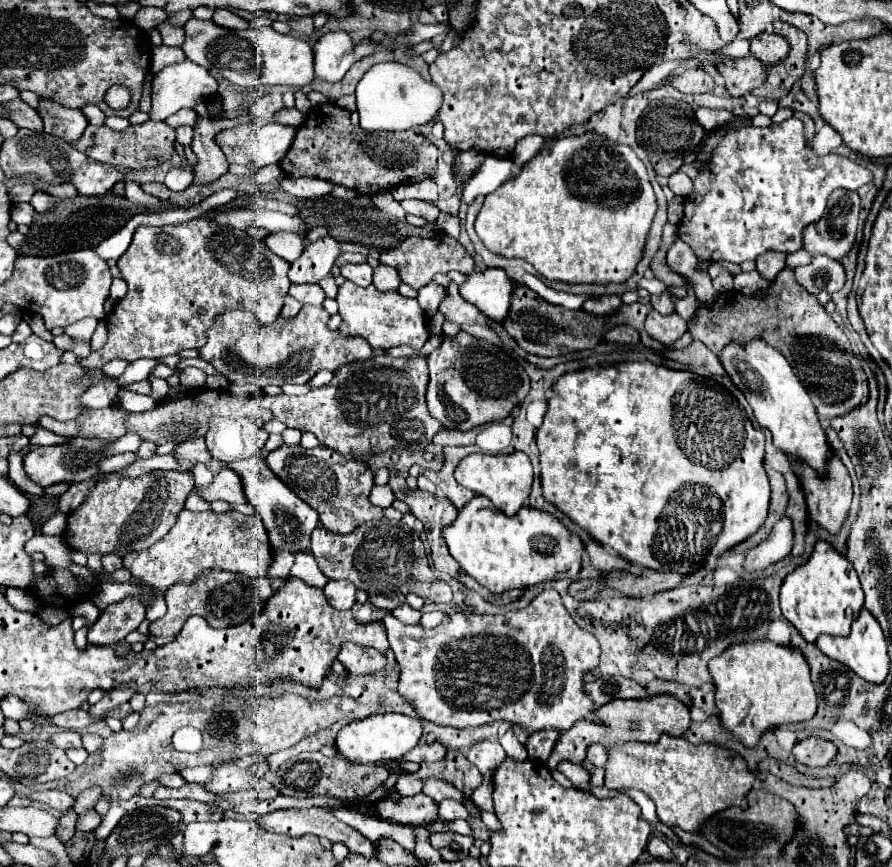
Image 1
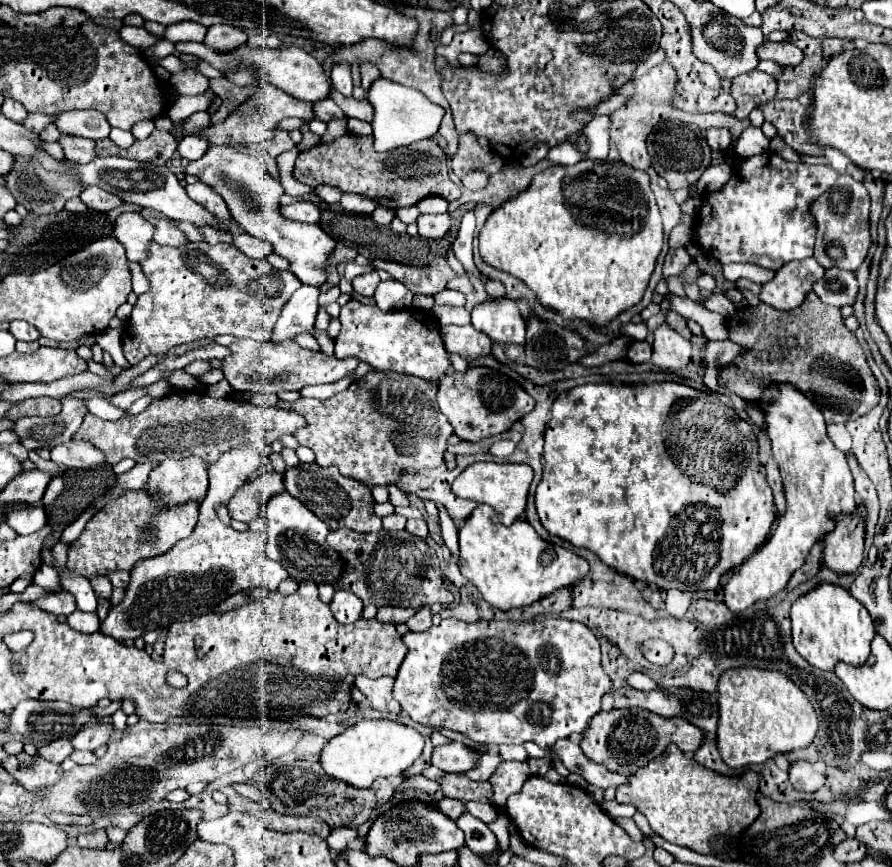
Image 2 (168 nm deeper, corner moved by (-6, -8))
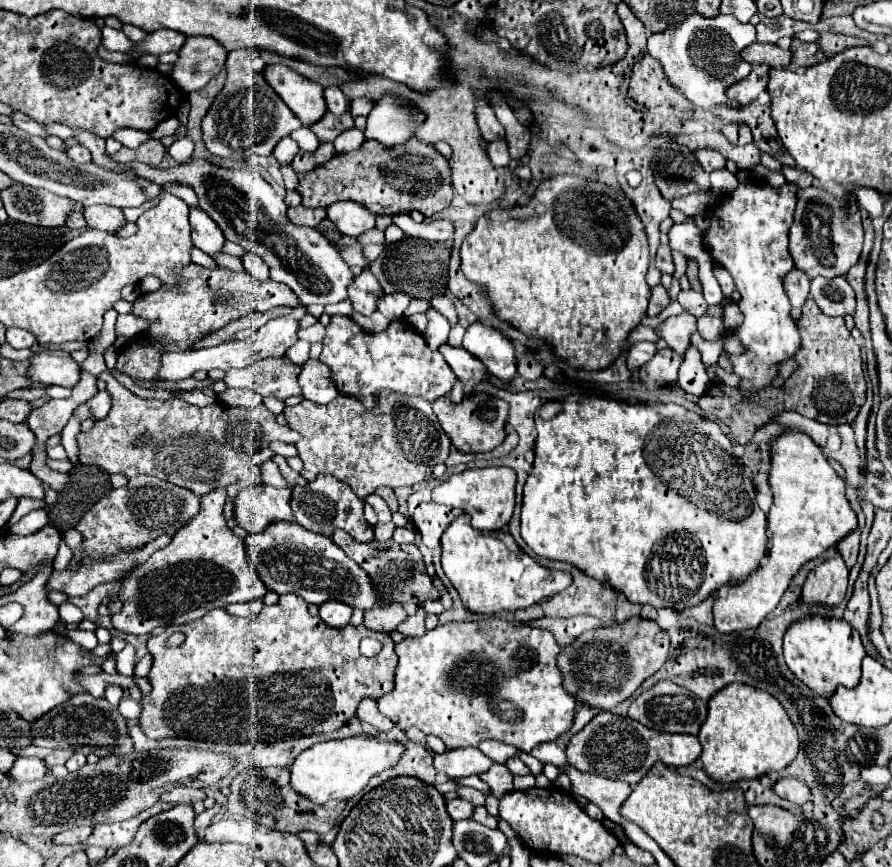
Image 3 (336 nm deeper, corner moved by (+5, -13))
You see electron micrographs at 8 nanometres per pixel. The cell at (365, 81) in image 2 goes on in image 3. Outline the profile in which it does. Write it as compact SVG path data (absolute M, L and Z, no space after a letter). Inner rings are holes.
M356 98L351 102L351 115L353 117L368 116L372 108L373 103L367 98Z

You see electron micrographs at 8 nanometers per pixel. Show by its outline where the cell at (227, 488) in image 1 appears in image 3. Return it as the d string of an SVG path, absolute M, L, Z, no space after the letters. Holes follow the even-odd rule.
M267 484L251 486L235 498L235 520L249 534L261 534L273 522L291 522L291 490Z

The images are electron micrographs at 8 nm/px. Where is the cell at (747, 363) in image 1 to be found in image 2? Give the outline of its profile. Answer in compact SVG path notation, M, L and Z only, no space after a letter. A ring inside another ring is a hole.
M770 383L762 385L762 397L758 405L766 419L772 455L780 467L788 509L778 521L770 541L766 541L758 553L742 563L724 587L724 603L732 611L744 611L756 601L770 599L774 593L784 589L790 575L808 557L810 547L834 529L830 515L852 513L856 509L854 479L848 469L846 455L828 439L826 421L816 403L792 385Z

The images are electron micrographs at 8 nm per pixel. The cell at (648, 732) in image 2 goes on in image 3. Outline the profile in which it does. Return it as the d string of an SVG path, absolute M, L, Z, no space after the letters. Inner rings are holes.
M611 712L597 714L581 732L571 736L567 744L567 764L581 770L591 772L601 778L629 782L629 786L637 786L641 778L647 776L655 762L663 762L669 768L689 766L701 756L701 744L697 736L689 734L661 734L657 730L649 730L639 722L627 716L615 716Z

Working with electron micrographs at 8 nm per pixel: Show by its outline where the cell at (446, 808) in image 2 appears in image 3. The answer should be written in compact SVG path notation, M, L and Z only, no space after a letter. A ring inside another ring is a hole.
M455 798L455 800L449 800L447 802L447 812L449 812L449 816L453 820L471 818L473 816L473 810L475 810L475 806L469 800L463 800L463 798Z

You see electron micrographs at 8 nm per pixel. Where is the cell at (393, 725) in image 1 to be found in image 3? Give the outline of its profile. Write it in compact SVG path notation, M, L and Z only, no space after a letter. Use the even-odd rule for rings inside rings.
M345 738L321 742L307 748L295 758L295 762L289 768L291 786L293 790L297 790L297 794L319 804L325 804L329 800L349 800L367 786L373 774L383 772L385 768L397 764L401 754L403 754L401 744L377 738Z

